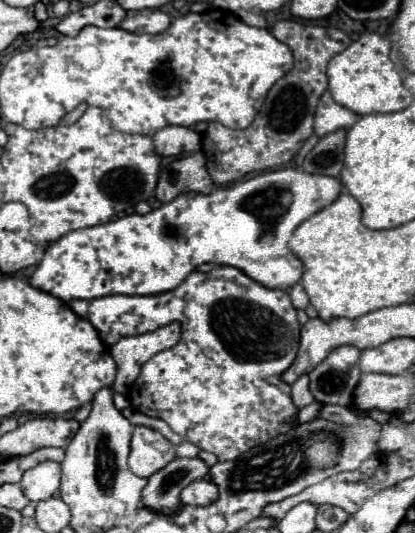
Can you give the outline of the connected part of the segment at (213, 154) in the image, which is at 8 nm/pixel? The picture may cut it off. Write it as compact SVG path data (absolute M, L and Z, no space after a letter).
M281 20L271 32L291 48L295 66L273 84L261 112L249 128L231 130L219 122L209 122L209 128L203 134L203 154L207 158L207 170L219 186L242 180L251 172L277 168L295 158L301 144L313 134L315 106L327 90L327 64L331 56L343 52L351 44L351 38L343 30L305 24L299 20Z

